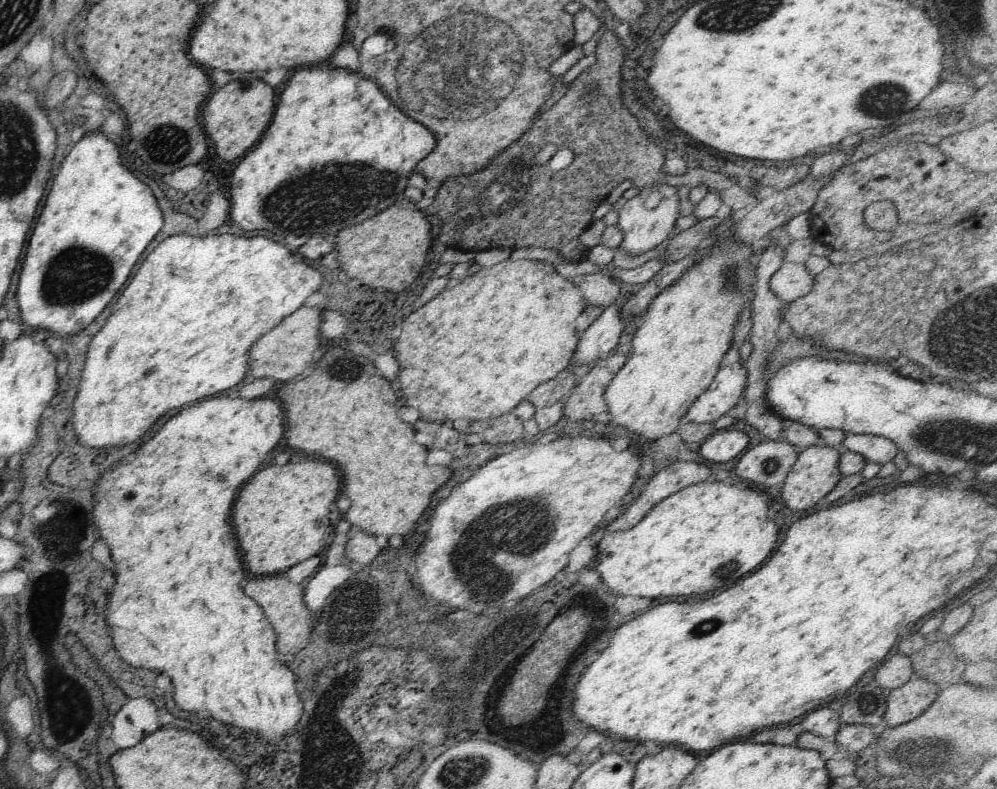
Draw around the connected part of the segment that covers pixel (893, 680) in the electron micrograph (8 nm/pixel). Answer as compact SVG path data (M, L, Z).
M894 654L890 656L890 660L886 660L874 674L874 682L882 688L888 690L888 693L910 679L914 678L914 666L917 661L912 660L904 654Z

